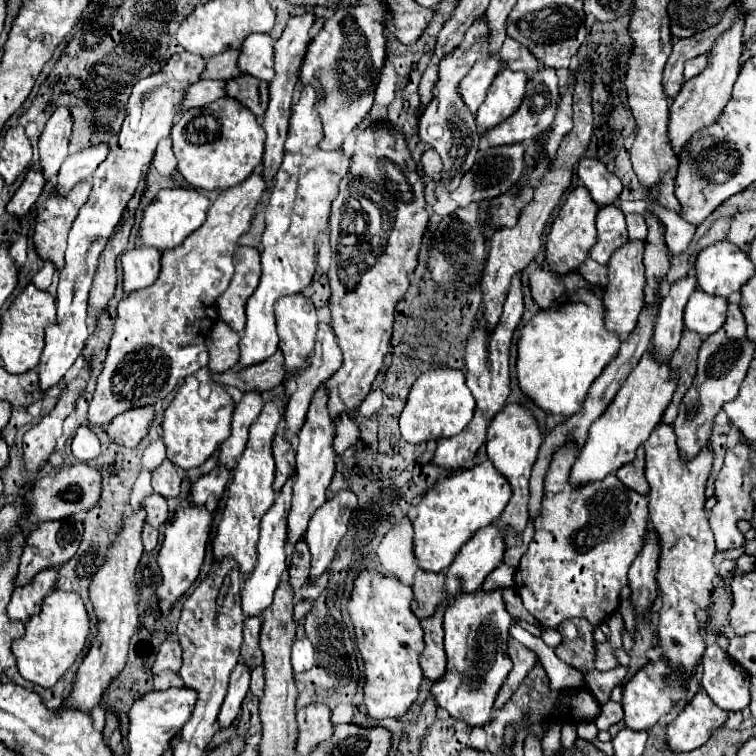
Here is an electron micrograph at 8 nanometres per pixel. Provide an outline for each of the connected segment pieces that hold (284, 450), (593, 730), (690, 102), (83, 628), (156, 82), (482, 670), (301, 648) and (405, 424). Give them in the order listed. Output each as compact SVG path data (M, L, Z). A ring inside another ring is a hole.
M280 434L274 436L272 442L274 450L274 460L276 460L276 480L274 480L274 490L280 490L288 476L294 472L294 450L290 442L286 442Z
M582 722L577 726L577 736L588 741L592 741L598 735L599 730L597 729L595 722Z
M736 20L736 24L718 38L716 46L712 48L712 52L708 54L708 66L702 70L700 76L696 78L690 78L682 84L682 90L680 94L674 98L672 106L670 106L670 120L668 120L668 140L670 140L670 146L676 154L676 158L680 158L684 146L690 142L690 138L702 130L702 128L708 128L712 124L718 122L718 118L722 116L726 104L730 102L732 98L732 86L738 78L738 72L740 72L740 66L738 66L738 58L742 54L742 24L744 20Z
M52 590L52 594L44 598L42 612L36 618L30 618L30 622L26 624L24 638L16 640L12 646L12 652L18 660L18 672L38 686L54 686L84 650L86 640L90 636L90 624L92 620L80 594Z
M180 52L180 54L174 54L160 72L146 76L134 84L130 100L126 104L126 118L122 122L122 128L116 136L112 136L108 156L104 162L100 162L100 166L94 172L94 186L90 192L90 200L82 206L68 234L66 266L60 274L60 284L58 284L58 320L54 328L48 326L46 330L46 346L38 366L42 390L56 386L66 374L66 370L74 364L74 360L84 350L84 344L90 336L88 324L86 324L88 296L90 296L92 278L96 274L100 254L104 252L108 240L112 238L134 192L142 188L146 170L152 164L158 142L170 136L174 118L182 110L182 100L186 96L186 90L200 80L200 74L204 72L204 68L206 68L206 60L202 56Z
M504 588L496 590L478 590L478 592L458 592L444 612L444 646L448 656L448 670L440 682L432 684L432 694L436 698L436 706L448 710L448 714L456 720L464 720L472 726L482 726L490 720L494 698L512 670L512 660L508 658L508 640L510 640L510 626L512 616L506 610L506 602L502 596Z
M308 638L296 640L292 646L292 666L294 672L304 672L314 666L314 646Z
M438 368L418 376L414 382L408 402L400 414L400 432L410 444L420 444L438 438L450 438L460 434L474 414L474 396L466 386L466 376L462 370Z

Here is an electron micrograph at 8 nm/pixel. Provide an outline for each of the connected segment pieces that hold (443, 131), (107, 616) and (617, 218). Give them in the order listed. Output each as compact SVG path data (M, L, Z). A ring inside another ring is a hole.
M480 16L466 30L460 46L456 46L454 52L446 54L440 60L440 64L438 64L440 76L432 88L432 100L420 118L420 132L418 134L420 134L422 142L426 142L430 148L434 148L444 162L442 182L446 184L446 190L454 190L460 184L460 178L464 176L466 170L472 168L476 152L478 152L480 134L476 130L474 114L464 104L458 88L460 88L460 80L468 74L468 70L474 66L474 62L488 50L488 38L490 38L490 34L488 34L486 16Z
M140 508L138 512L134 512L124 528L118 532L116 540L112 542L112 548L106 556L106 562L102 564L102 568L94 574L92 578L92 586L90 586L90 598L92 604L96 608L98 614L98 632L92 640L92 646L88 650L88 654L84 656L78 672L76 672L76 682L72 686L70 696L64 700L62 710L80 710L84 714L90 714L92 708L96 708L102 702L102 694L104 690L110 686L110 682L122 672L122 668L126 666L128 660L128 642L132 638L132 634L138 628L138 586L136 586L136 566L140 562L140 556L144 552L142 548L142 526L144 526L144 510Z
M614 204L602 206L598 210L596 228L598 228L598 242L590 250L590 258L600 264L608 264L614 250L620 248L624 242L628 242L624 212Z

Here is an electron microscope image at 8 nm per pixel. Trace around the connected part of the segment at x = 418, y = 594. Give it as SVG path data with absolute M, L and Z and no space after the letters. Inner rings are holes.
M418 568L416 572L416 580L414 580L414 602L412 602L412 610L414 614L424 620L430 618L436 608L448 598L444 592L444 582L446 582L446 574L432 574L428 570Z

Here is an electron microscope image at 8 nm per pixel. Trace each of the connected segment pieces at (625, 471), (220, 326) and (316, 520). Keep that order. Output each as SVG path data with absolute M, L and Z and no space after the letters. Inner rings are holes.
M640 446L640 450L636 452L636 458L632 462L628 462L626 466L616 470L616 476L632 490L640 492L642 496L646 496L650 492L650 486L646 482L646 474L644 474L644 448Z
M216 322L208 334L208 350L210 350L208 368L212 372L226 372L234 368L240 362L238 342L240 336L226 322Z
M342 490L312 516L304 534L304 540L312 554L310 582L316 582L328 570L356 506L356 494L350 490Z

